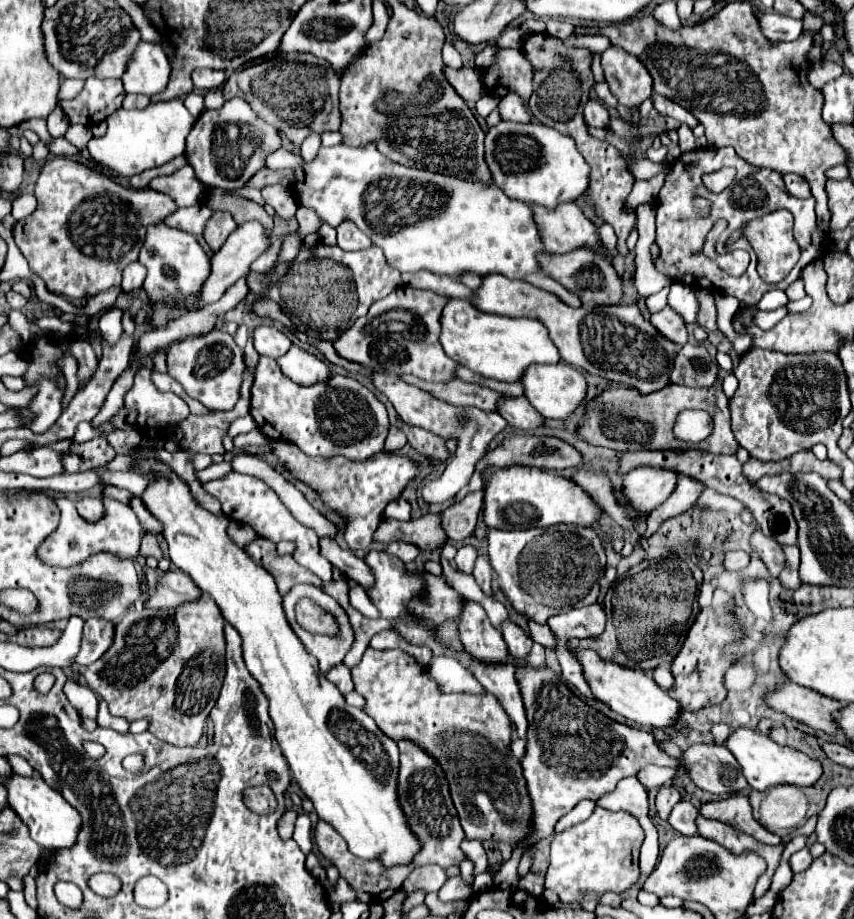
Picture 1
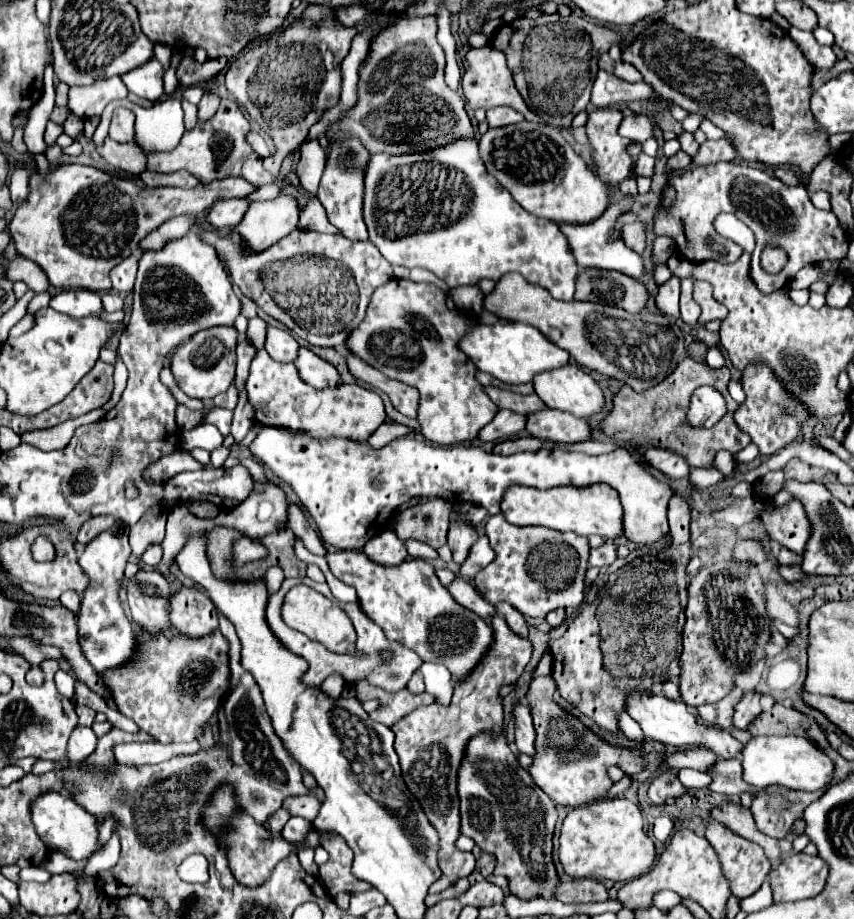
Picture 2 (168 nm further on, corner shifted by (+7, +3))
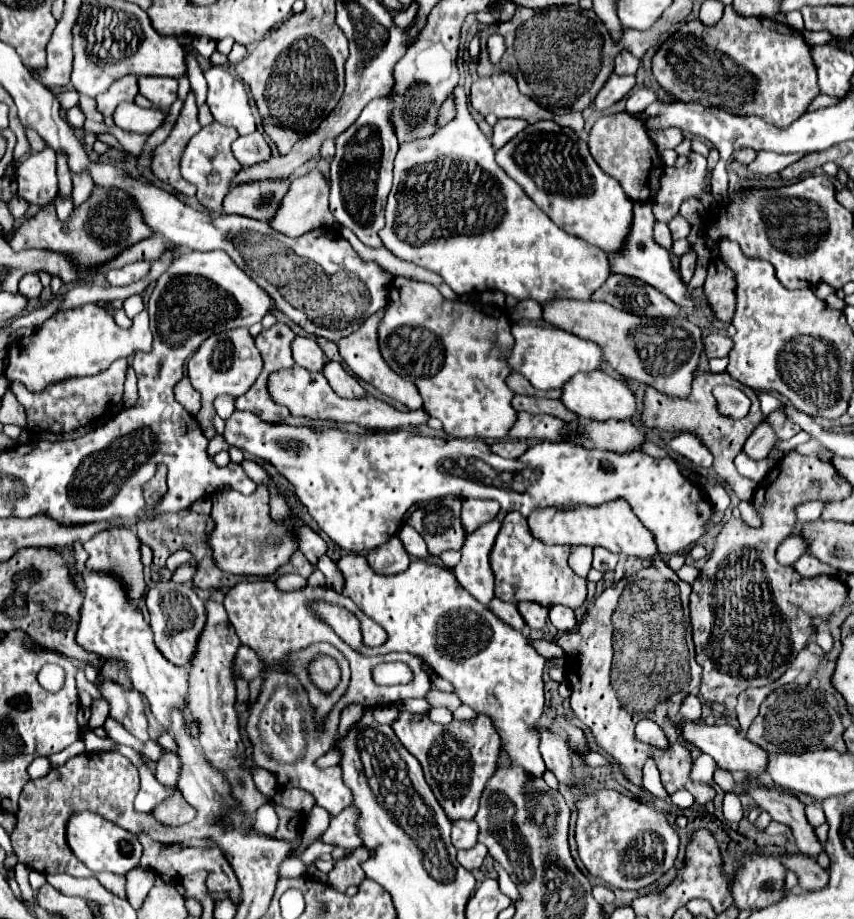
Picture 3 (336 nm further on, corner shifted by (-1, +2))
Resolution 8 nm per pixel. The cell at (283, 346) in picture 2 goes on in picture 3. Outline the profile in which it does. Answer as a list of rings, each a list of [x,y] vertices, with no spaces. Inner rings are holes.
[[[296,337],[294,345],[292,345],[292,355],[294,355],[294,361],[308,371],[322,371],[326,365],[324,351],[318,347],[318,343],[314,339]]]

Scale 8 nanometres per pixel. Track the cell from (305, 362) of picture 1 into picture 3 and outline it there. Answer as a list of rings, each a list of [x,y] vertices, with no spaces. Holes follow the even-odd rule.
[[[328,361],[328,365],[324,367],[324,377],[328,379],[330,387],[340,395],[340,397],[346,397],[346,399],[360,399],[360,397],[366,397],[366,391],[364,387],[358,383],[358,379],[348,373],[340,363],[334,363],[334,361]]]

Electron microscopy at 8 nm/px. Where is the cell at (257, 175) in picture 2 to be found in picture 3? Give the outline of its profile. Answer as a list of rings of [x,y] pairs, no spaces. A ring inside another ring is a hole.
[[[258,131],[246,137],[238,137],[232,143],[232,151],[242,165],[254,165],[256,161],[264,161],[270,157],[270,147]]]

